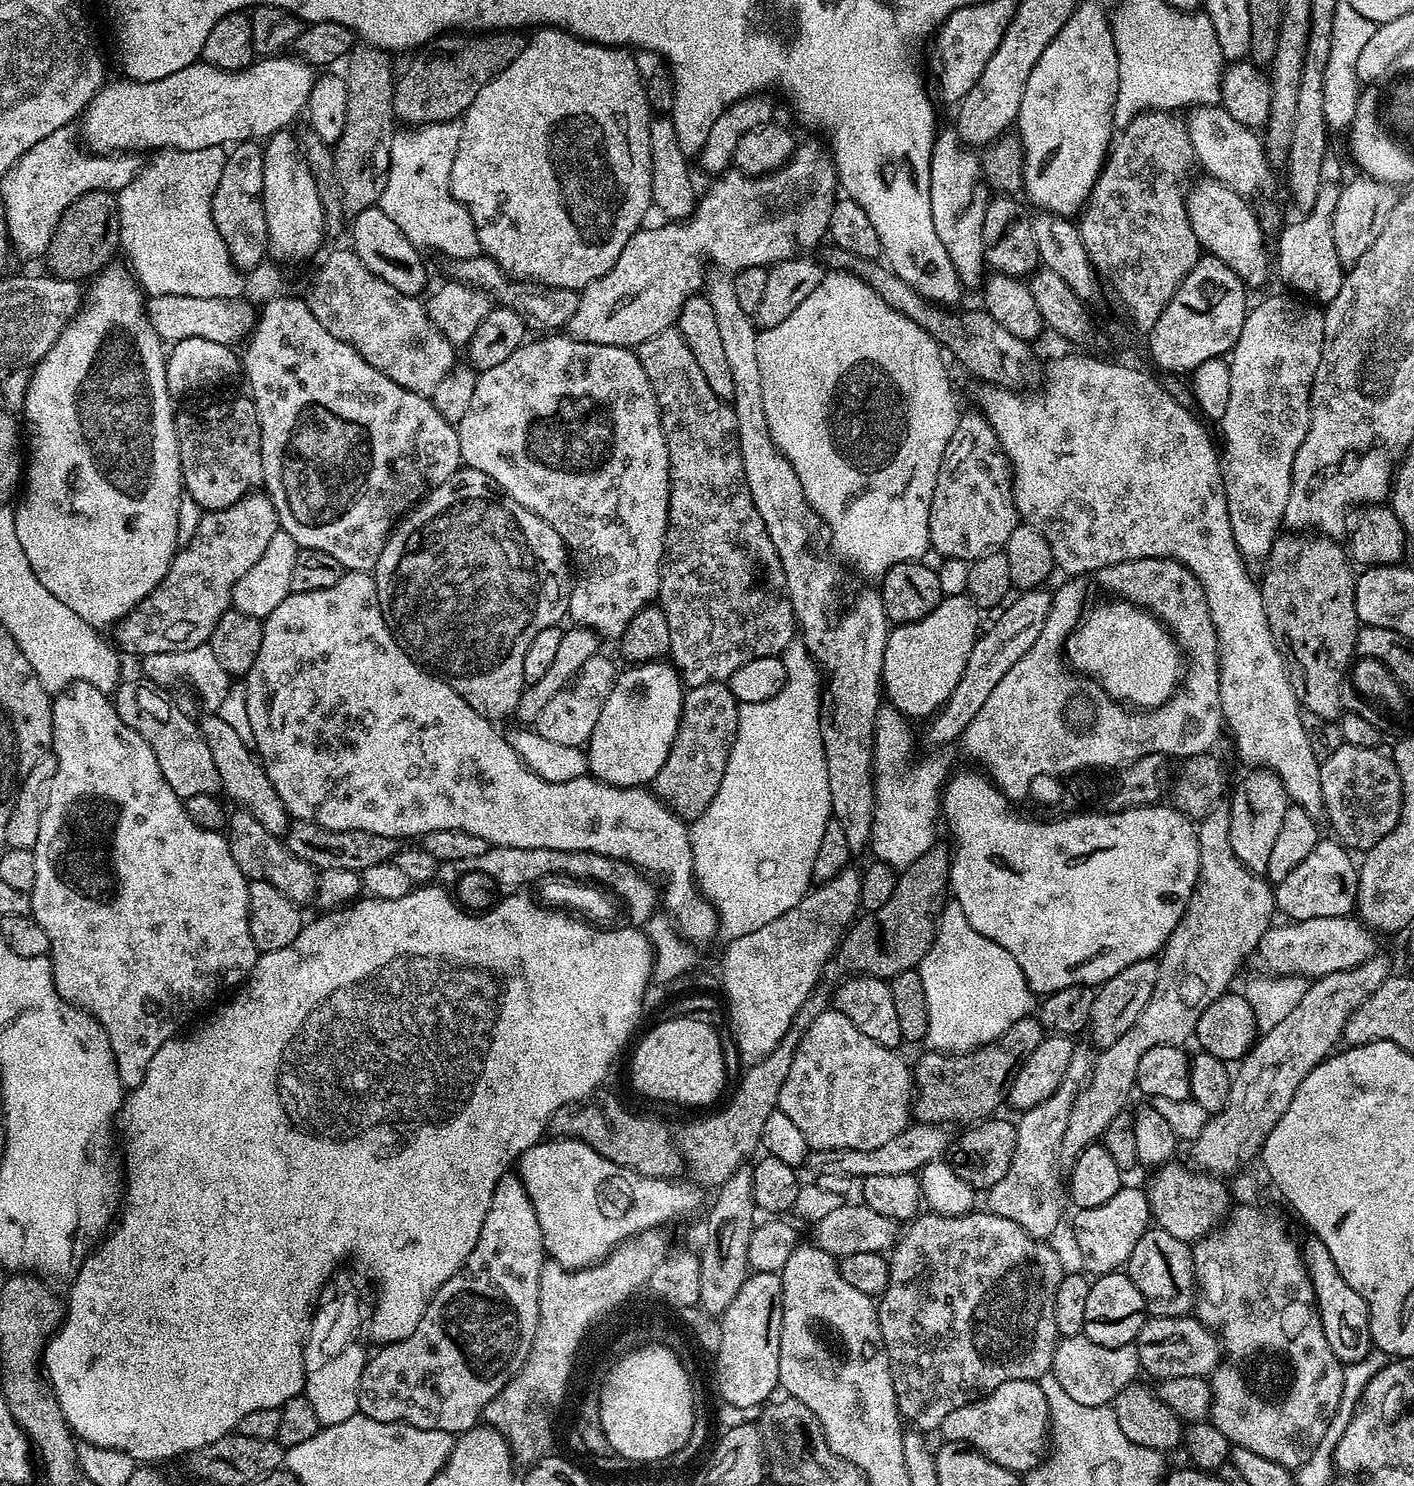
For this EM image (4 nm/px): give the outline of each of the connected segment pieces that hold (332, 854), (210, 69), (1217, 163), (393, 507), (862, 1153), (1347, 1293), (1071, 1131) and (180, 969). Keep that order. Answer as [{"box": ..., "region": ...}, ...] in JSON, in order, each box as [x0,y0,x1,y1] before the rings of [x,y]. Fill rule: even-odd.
[{"box":[286,820,398,874],"region":[[[305,820],[289,823],[286,843],[294,855],[302,858],[302,862],[311,864],[317,870],[333,868],[361,874],[370,866],[395,861],[398,851],[398,842],[394,838],[370,834],[366,830],[330,830]]]},{"box":[78,54,314,154],"region":[[[277,54],[257,59],[241,72],[227,72],[215,68],[213,64],[197,62],[154,82],[139,84],[136,80],[119,79],[113,84],[112,81],[105,83],[82,113],[78,132],[90,153],[136,154],[141,151],[139,148],[194,151],[235,146],[241,140],[263,141],[275,132],[285,131],[288,123],[307,109],[314,83],[314,69],[303,60],[297,60],[295,55]]]},{"box":[1185,105,1272,197],"region":[[[1195,105],[1189,109],[1185,124],[1194,146],[1197,163],[1211,179],[1230,186],[1243,197],[1268,189],[1272,184],[1272,170],[1267,149],[1253,129],[1238,122],[1221,105]]]},{"box":[242,294,462,572],"region":[[[281,294],[275,300],[270,300],[259,309],[256,324],[253,325],[242,352],[242,376],[248,379],[247,391],[254,402],[258,422],[260,423],[260,437],[262,438],[262,470],[264,471],[263,487],[272,499],[274,510],[278,514],[280,531],[290,534],[298,547],[310,550],[322,550],[338,558],[344,569],[350,572],[372,572],[378,558],[386,546],[393,528],[400,523],[402,517],[413,506],[420,503],[429,492],[432,492],[442,482],[446,482],[462,466],[460,458],[460,439],[456,433],[457,425],[447,419],[445,413],[436,409],[435,403],[429,397],[414,394],[414,390],[406,390],[406,386],[398,386],[382,370],[374,370],[354,346],[334,338],[314,314],[310,314],[307,303],[303,299],[295,300],[288,294]]]},{"box":[806,1123,954,1180],"region":[[[911,1123],[900,1134],[890,1138],[875,1150],[814,1150],[806,1161],[814,1173],[832,1178],[857,1178],[863,1180],[874,1174],[915,1173],[932,1160],[941,1159],[951,1147],[954,1136],[947,1125]]]},{"box":[1302,1234,1374,1364],"region":[[[1311,1234],[1305,1237],[1305,1240],[1302,1240],[1304,1265],[1316,1295],[1316,1309],[1320,1315],[1322,1330],[1326,1334],[1326,1342],[1330,1342],[1330,1350],[1334,1350],[1341,1364],[1358,1362],[1366,1358],[1366,1354],[1374,1351],[1366,1302],[1362,1294],[1351,1288],[1346,1278],[1342,1278],[1342,1274],[1338,1274],[1338,1266],[1334,1266],[1334,1257],[1331,1256],[1330,1250],[1326,1250],[1326,1242]]]},{"box":[1061,806,1277,1166],"region":[[[1217,806],[1209,816],[1199,821],[1196,837],[1200,859],[1196,889],[1192,891],[1192,897],[1178,926],[1174,926],[1170,938],[1159,953],[1158,986],[1154,986],[1154,994],[1150,994],[1146,1010],[1138,1014],[1138,1022],[1134,1022],[1134,1026],[1130,1026],[1130,1030],[1126,1030],[1126,1034],[1122,1034],[1122,1038],[1114,1042],[1114,1046],[1103,1049],[1095,1057],[1092,1076],[1088,1079],[1087,1086],[1078,1094],[1074,1110],[1070,1110],[1070,1122],[1066,1122],[1066,1134],[1062,1134],[1061,1165],[1071,1166],[1086,1146],[1097,1143],[1103,1137],[1106,1126],[1114,1122],[1118,1113],[1129,1107],[1128,1099],[1136,1088],[1136,1067],[1146,1050],[1167,1044],[1184,1046],[1187,1045],[1187,1040],[1191,1041],[1195,1037],[1202,1010],[1206,1010],[1210,1002],[1214,1002],[1233,987],[1232,979],[1244,958],[1259,947],[1262,937],[1273,927],[1272,912],[1274,916],[1277,911],[1273,885],[1263,875],[1250,871],[1242,862],[1238,862],[1234,850],[1230,848],[1230,818],[1227,807]]]},{"box":[30,680,258,1090],"region":[[[81,680],[59,693],[52,701],[50,752],[56,756],[57,768],[47,785],[48,797],[46,810],[42,810],[42,830],[38,830],[38,842],[32,849],[34,886],[30,893],[31,916],[36,919],[38,926],[42,926],[42,930],[46,930],[46,938],[50,938],[52,977],[58,994],[69,1004],[75,1004],[77,1008],[89,1012],[106,1030],[110,1046],[116,1055],[118,1078],[124,1083],[125,1089],[131,1090],[142,1082],[146,1066],[150,1066],[150,1058],[158,1054],[158,1046],[177,1035],[183,1029],[180,1027],[199,1008],[206,1007],[219,992],[232,987],[235,989],[251,976],[258,953],[254,938],[250,938],[249,879],[242,874],[242,870],[238,870],[238,862],[234,862],[234,854],[230,854],[227,839],[219,832],[202,830],[202,826],[191,820],[184,809],[184,800],[176,796],[174,790],[170,790],[166,778],[162,778],[162,770],[158,766],[158,758],[154,758],[154,750],[150,750],[143,738],[134,734],[134,730],[130,730],[130,726],[126,726],[126,722],[118,718],[118,710],[109,693]]]}]

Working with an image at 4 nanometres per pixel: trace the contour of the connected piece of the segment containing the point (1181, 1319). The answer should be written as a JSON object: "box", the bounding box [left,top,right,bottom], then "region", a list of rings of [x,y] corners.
{"box":[1134,1315,1222,1381],"region":[[[1195,1315],[1154,1316],[1145,1319],[1142,1330],[1134,1341],[1138,1350],[1141,1369],[1156,1376],[1157,1381],[1166,1378],[1211,1377],[1222,1362],[1222,1345],[1219,1336],[1207,1328]]]}

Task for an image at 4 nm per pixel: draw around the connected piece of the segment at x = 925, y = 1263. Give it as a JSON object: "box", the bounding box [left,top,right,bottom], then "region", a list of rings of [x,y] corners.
{"box":[876,1210,1066,1434],"region":[[[973,1210],[961,1216],[940,1216],[934,1211],[921,1214],[903,1229],[902,1235],[896,1240],[888,1260],[888,1285],[883,1294],[878,1297],[876,1313],[878,1326],[882,1334],[884,1349],[890,1362],[890,1374],[894,1382],[896,1405],[901,1417],[908,1420],[913,1429],[925,1434],[935,1433],[946,1414],[958,1410],[958,1406],[966,1406],[970,1402],[988,1395],[1002,1382],[1007,1380],[1035,1380],[1047,1376],[1052,1370],[1054,1350],[1058,1343],[1058,1333],[1054,1322],[1054,1302],[1058,1295],[1058,1286],[1066,1275],[1066,1267],[1060,1261],[1060,1256],[1051,1248],[1051,1243],[1036,1240],[1018,1222],[1010,1222],[1010,1218],[1002,1218],[987,1210]]]}

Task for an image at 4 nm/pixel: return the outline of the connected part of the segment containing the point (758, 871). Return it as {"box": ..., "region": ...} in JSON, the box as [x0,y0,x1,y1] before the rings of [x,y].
{"box":[691,642,833,941],"region":[[[793,642],[784,649],[782,659],[786,666],[786,682],[774,698],[762,702],[740,704],[738,710],[738,734],[732,743],[732,749],[726,762],[726,774],[722,774],[722,782],[718,786],[718,794],[714,794],[714,802],[696,820],[691,821],[692,857],[696,882],[700,893],[716,908],[718,932],[725,941],[738,938],[742,934],[751,934],[766,926],[766,922],[774,922],[774,918],[782,918],[786,910],[794,910],[798,902],[807,896],[813,883],[812,867],[814,854],[818,854],[818,846],[822,846],[822,834],[826,834],[828,821],[833,819],[832,803],[830,802],[830,782],[824,757],[824,743],[820,737],[820,706],[822,703],[822,672],[815,660],[808,655],[808,648],[802,642]]]}

